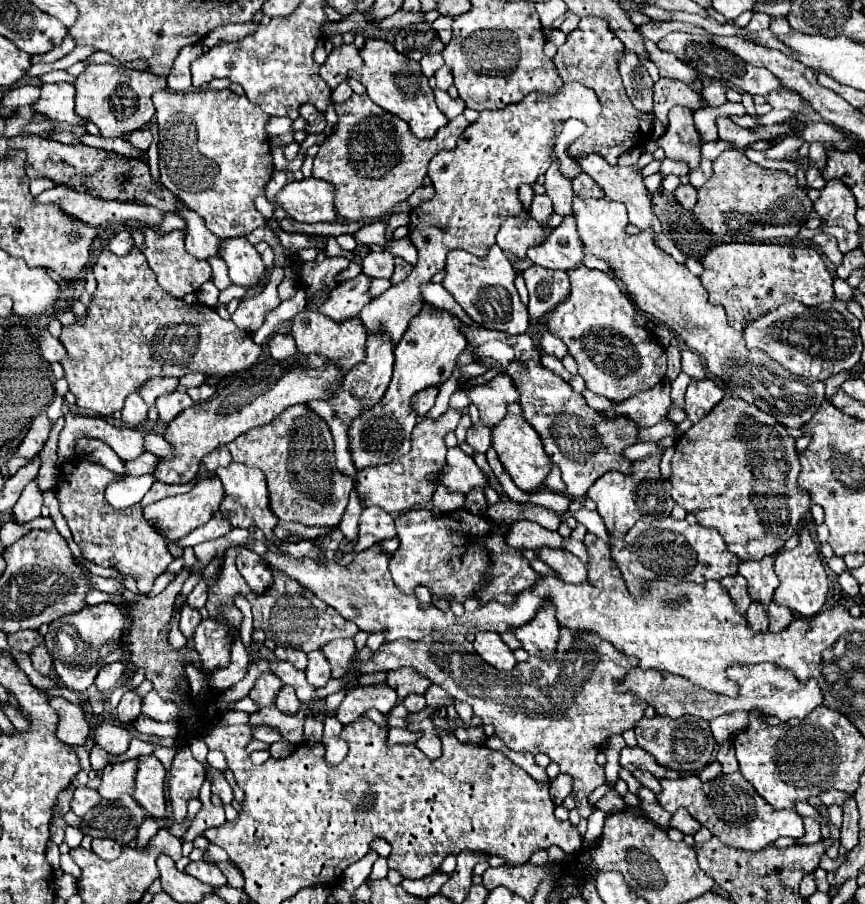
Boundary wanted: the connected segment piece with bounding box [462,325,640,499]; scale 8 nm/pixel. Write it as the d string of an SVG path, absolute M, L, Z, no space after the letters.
M462 325L462 331L468 343L474 347L480 347L490 339L514 347L516 355L506 367L506 373L514 379L520 391L520 405L526 421L540 435L544 443L544 451L550 457L550 461L560 467L562 479L566 483L566 491L572 495L572 499L582 499L588 487L606 471L616 469L626 475L632 471L632 461L628 461L622 453L628 445L638 443L638 431L640 431L638 423L630 421L624 415L608 419L604 413L588 407L586 399L578 391L574 391L570 383L566 383L556 373L550 373L550 369L546 369L540 363L540 351L528 335L508 335L508 333L498 333L482 327L466 327L466 325Z

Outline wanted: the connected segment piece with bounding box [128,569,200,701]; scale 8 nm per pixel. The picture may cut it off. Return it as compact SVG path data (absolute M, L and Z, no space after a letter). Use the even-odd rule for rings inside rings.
M182 569L180 573L176 573L176 579L170 583L170 587L166 587L160 595L156 597L146 597L140 595L138 601L130 601L132 609L132 629L128 635L128 651L130 651L130 661L136 667L144 667L146 669L146 679L150 679L154 683L154 689L158 691L160 697L164 699L172 699L172 701L180 701L180 697L174 693L176 691L176 681L180 677L184 677L184 663L192 661L194 665L200 667L198 663L198 653L190 651L190 649L170 649L166 643L166 633L164 633L164 625L170 621L172 617L172 605L176 595L180 593L184 581L190 577L190 571Z

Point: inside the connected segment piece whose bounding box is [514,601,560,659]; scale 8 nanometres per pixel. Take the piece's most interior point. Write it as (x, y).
(539, 636)

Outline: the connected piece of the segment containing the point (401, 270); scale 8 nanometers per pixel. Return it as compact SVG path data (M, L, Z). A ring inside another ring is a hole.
M394 257L394 265L396 265L396 271L394 271L394 275L392 275L392 283L396 285L396 283L404 281L404 279L410 275L412 265L406 263L402 257Z

